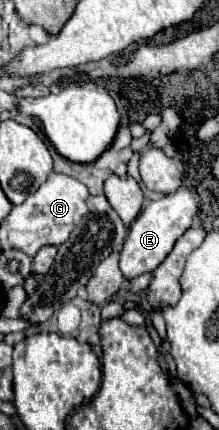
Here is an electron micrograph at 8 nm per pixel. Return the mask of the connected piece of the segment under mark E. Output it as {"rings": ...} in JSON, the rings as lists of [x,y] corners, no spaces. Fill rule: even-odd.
{"rings":[[[181,187],[179,191],[165,195],[161,199],[149,201],[145,209],[139,213],[139,217],[131,223],[127,231],[127,239],[121,249],[119,269],[125,275],[125,279],[131,281],[147,271],[155,271],[171,253],[175,241],[191,227],[193,217],[197,215],[197,209],[199,209],[199,197],[187,187]]]}

